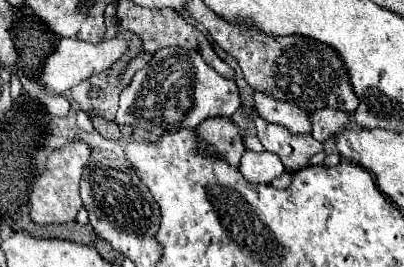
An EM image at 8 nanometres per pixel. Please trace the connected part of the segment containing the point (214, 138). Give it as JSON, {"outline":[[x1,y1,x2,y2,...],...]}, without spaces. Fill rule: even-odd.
{"outline":[[210,117,196,127,196,137,208,155,216,155,238,167,244,153,244,143,238,127,230,119]]}

